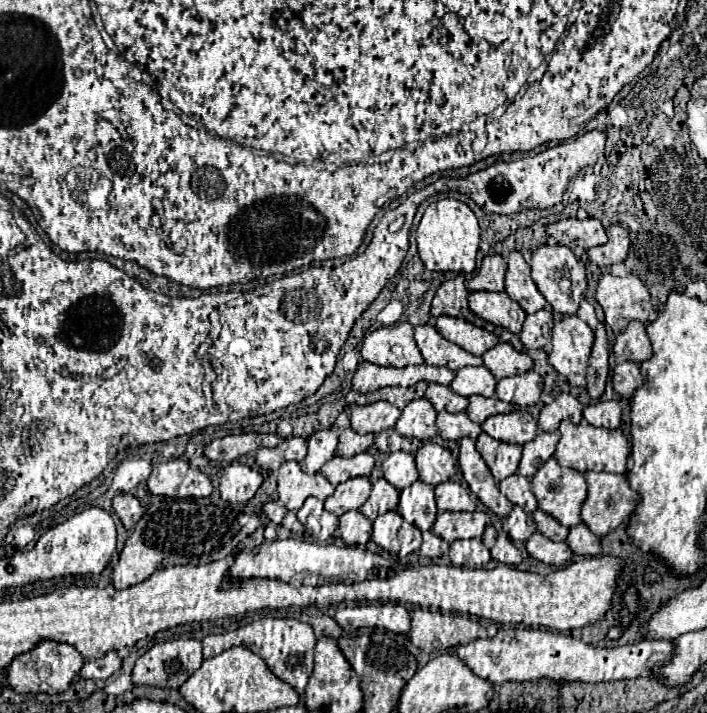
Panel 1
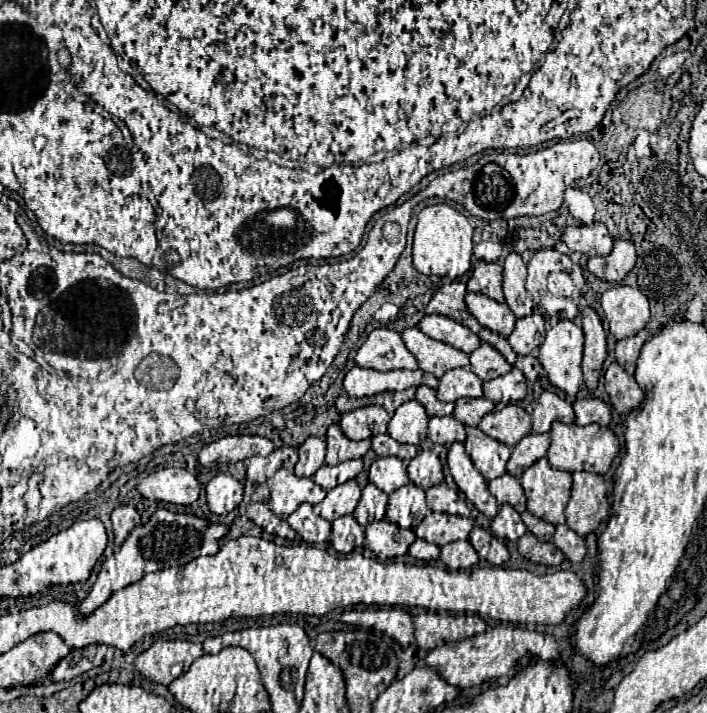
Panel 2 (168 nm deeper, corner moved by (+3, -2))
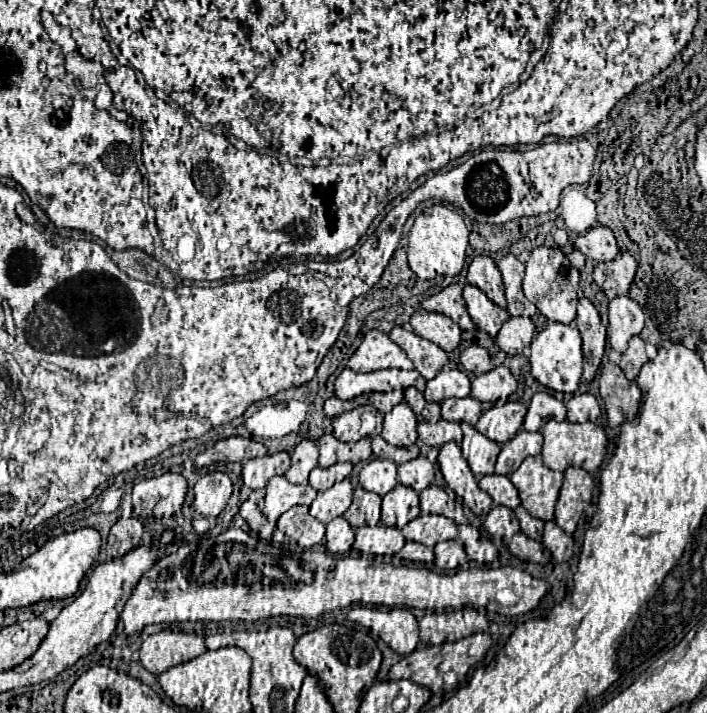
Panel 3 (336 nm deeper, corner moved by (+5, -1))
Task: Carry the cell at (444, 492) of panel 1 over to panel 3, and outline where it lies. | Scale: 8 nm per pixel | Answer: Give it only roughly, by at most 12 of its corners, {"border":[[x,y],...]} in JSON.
{"border":[[430,485],[420,493],[422,513],[466,521],[462,505],[448,491]]}

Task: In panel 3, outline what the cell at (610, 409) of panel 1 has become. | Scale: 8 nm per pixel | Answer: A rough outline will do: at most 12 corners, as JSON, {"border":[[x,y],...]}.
{"border":[[592,393],[574,395],[568,403],[568,421],[584,423],[600,417]]}

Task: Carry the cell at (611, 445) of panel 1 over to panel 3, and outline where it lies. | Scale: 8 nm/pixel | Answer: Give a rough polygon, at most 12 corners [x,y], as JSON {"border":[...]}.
{"border":[[550,419],[544,465],[594,473],[606,455],[600,423]]}

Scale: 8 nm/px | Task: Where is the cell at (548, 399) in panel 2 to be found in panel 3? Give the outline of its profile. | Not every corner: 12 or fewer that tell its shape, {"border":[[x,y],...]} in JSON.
{"border":[[536,393],[524,417],[526,431],[548,419],[564,421],[566,407],[550,393]]}

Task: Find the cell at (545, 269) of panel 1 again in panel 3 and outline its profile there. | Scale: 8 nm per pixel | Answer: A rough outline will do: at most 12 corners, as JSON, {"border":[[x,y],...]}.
{"border":[[536,247],[524,295],[558,323],[576,319],[580,273],[558,247]]}

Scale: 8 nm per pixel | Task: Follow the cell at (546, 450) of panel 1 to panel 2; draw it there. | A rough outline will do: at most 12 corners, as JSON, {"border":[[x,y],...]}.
{"border":[[528,434],[512,448],[506,472],[520,478],[550,446],[550,434]]}

